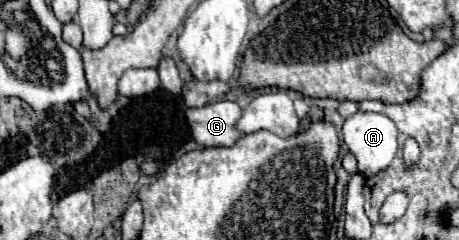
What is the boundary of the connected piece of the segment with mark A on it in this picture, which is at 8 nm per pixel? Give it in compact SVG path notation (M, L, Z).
M357 111L357 113L353 113L351 117L345 119L341 133L343 133L343 141L347 143L349 151L355 155L357 169L359 169L359 173L363 177L369 177L369 175L375 175L377 171L383 171L385 167L389 167L389 163L395 157L395 151L397 151L397 127L387 115Z

